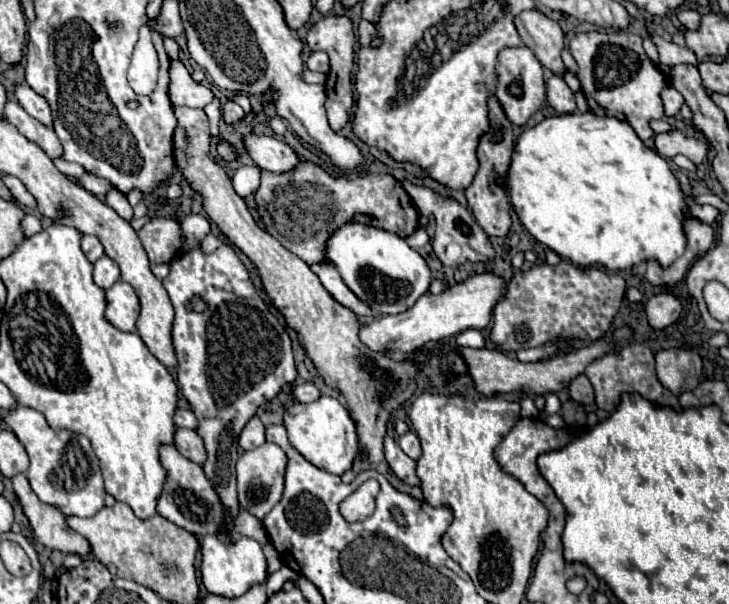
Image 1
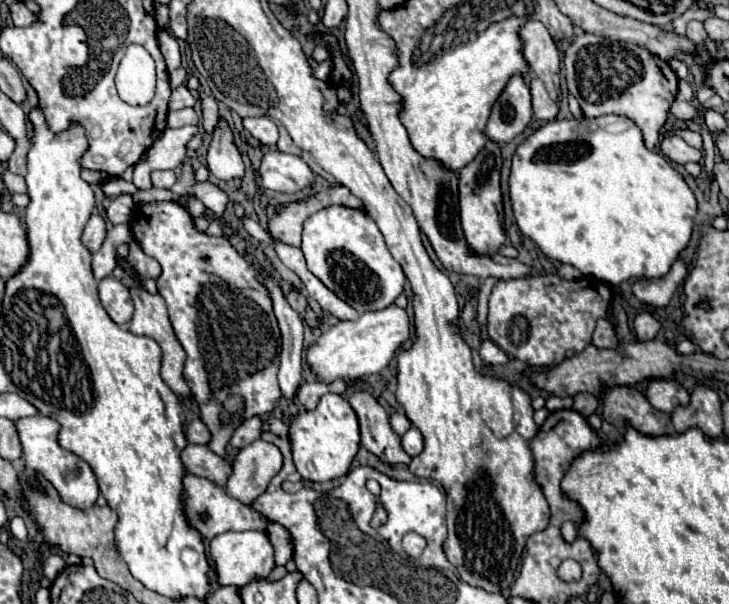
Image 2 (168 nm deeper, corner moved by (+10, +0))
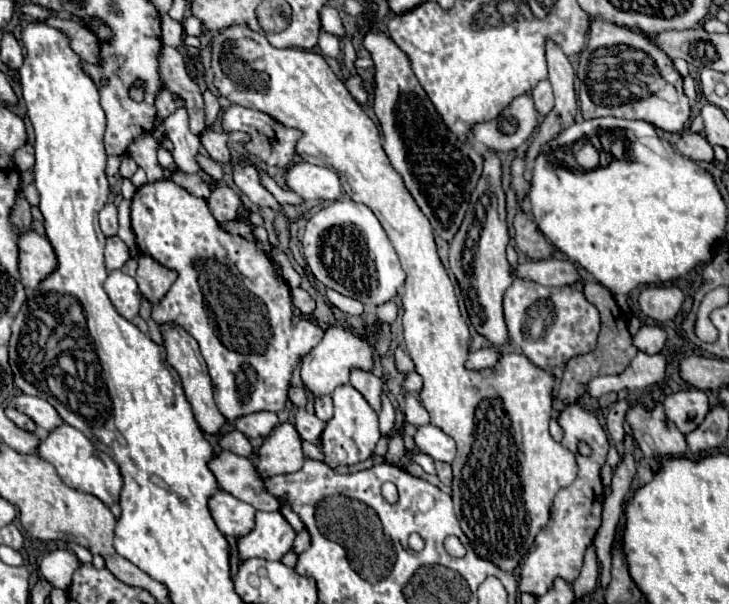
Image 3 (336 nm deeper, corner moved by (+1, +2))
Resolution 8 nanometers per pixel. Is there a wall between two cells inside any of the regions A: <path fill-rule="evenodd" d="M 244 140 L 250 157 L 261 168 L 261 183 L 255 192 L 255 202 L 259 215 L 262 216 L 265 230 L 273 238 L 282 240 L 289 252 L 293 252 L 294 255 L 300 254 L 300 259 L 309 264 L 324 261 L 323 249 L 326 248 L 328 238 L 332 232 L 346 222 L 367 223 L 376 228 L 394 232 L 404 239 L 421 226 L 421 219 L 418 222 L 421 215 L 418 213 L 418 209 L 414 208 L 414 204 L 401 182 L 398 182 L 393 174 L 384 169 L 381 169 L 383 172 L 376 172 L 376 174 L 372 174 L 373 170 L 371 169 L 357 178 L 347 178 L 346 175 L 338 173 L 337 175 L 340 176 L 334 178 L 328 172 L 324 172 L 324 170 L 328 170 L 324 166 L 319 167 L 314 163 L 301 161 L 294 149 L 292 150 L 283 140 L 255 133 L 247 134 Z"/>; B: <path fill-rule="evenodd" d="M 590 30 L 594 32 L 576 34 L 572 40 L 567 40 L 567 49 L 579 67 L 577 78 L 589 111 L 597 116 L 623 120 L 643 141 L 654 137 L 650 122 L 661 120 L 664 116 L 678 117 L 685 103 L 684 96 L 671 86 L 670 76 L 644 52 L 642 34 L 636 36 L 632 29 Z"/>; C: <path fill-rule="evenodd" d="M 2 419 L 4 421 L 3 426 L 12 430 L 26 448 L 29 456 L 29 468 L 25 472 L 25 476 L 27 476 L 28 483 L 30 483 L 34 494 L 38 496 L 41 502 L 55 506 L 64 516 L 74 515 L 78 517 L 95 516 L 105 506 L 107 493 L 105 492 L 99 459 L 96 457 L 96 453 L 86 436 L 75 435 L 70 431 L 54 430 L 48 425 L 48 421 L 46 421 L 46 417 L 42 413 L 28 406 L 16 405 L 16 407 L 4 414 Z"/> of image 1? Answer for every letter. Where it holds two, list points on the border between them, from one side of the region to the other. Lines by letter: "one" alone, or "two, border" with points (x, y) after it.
A: two, border (300, 160), (291, 171), (287, 171), (284, 174), (275, 174), (267, 170), (261, 171)
B: two, border (670, 85), (660, 93), (665, 115)
C: one

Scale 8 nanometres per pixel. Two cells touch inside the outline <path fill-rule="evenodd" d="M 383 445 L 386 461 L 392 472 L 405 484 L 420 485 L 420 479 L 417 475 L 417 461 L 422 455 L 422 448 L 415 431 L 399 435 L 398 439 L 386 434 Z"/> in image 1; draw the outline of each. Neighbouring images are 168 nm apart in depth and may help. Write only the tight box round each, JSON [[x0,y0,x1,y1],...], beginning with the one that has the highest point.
[[397,431,422,461],[384,435,420,486]]

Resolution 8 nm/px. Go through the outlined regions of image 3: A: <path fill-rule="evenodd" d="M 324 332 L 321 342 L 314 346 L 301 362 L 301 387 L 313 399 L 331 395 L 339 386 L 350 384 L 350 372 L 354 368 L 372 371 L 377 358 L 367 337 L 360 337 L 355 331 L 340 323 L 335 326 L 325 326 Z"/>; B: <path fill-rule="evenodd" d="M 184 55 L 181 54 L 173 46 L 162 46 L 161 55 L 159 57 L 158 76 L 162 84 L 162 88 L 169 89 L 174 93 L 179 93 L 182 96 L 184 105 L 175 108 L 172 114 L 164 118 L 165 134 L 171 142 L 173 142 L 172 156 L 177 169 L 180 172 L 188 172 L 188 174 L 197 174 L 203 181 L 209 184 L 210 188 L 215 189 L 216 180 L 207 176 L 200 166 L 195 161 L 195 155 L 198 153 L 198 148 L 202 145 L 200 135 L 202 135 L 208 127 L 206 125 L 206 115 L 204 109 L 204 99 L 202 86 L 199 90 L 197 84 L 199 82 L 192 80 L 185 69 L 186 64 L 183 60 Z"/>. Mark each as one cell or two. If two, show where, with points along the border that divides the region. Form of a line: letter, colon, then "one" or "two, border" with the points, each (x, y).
A: one
B: two, border (184, 105), (188, 116), (189, 129), (199, 136)

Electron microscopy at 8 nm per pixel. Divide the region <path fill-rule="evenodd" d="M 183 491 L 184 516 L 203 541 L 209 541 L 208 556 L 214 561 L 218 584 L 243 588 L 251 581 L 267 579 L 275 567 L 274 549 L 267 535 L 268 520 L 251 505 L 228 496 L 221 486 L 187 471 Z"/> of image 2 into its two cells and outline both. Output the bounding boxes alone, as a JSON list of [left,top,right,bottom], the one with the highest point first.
[[183,471,268,540],[208,531,274,588]]

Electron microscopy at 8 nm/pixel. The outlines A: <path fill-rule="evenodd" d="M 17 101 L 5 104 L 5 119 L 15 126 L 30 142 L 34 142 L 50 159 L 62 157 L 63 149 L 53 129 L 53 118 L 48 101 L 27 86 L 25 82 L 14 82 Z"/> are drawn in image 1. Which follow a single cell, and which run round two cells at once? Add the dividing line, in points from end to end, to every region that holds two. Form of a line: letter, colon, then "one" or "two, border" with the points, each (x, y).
A: two, border (17, 100), (31, 115), (48, 127), (52, 127)

